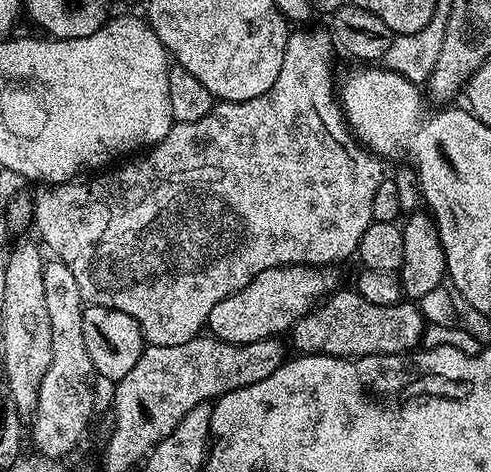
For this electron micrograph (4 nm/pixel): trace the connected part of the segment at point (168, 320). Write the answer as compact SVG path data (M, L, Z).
M325 28L322 29L310 29L307 33L291 32L287 36L280 75L276 75L276 83L272 83L272 87L268 87L264 95L256 95L256 99L247 101L218 101L212 112L204 115L204 119L196 119L192 123L175 123L168 135L164 135L164 139L160 139L139 156L143 156L139 161L130 161L119 169L111 168L109 171L87 176L90 177L87 181L71 179L61 185L39 188L38 197L33 198L33 228L38 228L37 236L41 244L47 250L50 248L54 252L51 254L62 261L68 271L72 271L86 305L103 305L132 315L143 338L151 345L188 343L203 332L204 326L210 320L212 307L216 307L220 299L252 283L252 279L260 275L260 271L268 271L281 265L334 267L337 266L337 261L344 257L353 258L357 254L360 235L368 231L371 221L374 220L372 198L376 196L376 187L380 187L384 179L383 162L369 149L358 144L342 116L340 97L336 92L336 77L334 81L334 69L330 66L332 37Z

